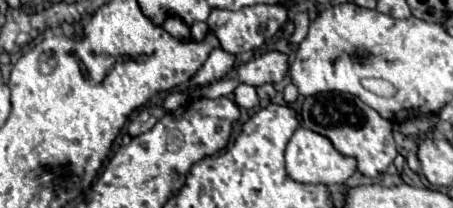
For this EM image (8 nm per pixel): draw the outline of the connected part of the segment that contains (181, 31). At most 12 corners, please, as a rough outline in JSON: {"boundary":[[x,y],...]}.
{"boundary":[[166,18],[162,26],[168,34],[188,40],[190,28],[180,18]]}

